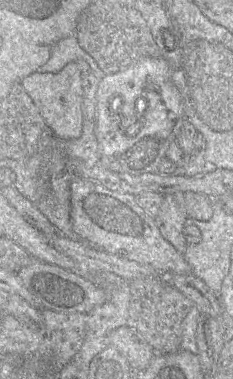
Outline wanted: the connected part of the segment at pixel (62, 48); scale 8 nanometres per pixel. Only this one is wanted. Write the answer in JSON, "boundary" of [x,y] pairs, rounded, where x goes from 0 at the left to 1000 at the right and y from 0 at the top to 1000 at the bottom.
{"boundary":[[[322,92],[258,106],[232,124],[210,158],[159,187],[176,193],[249,193],[300,164],[361,158],[421,203],[442,203],[438,185],[408,158],[335,116]]]}

